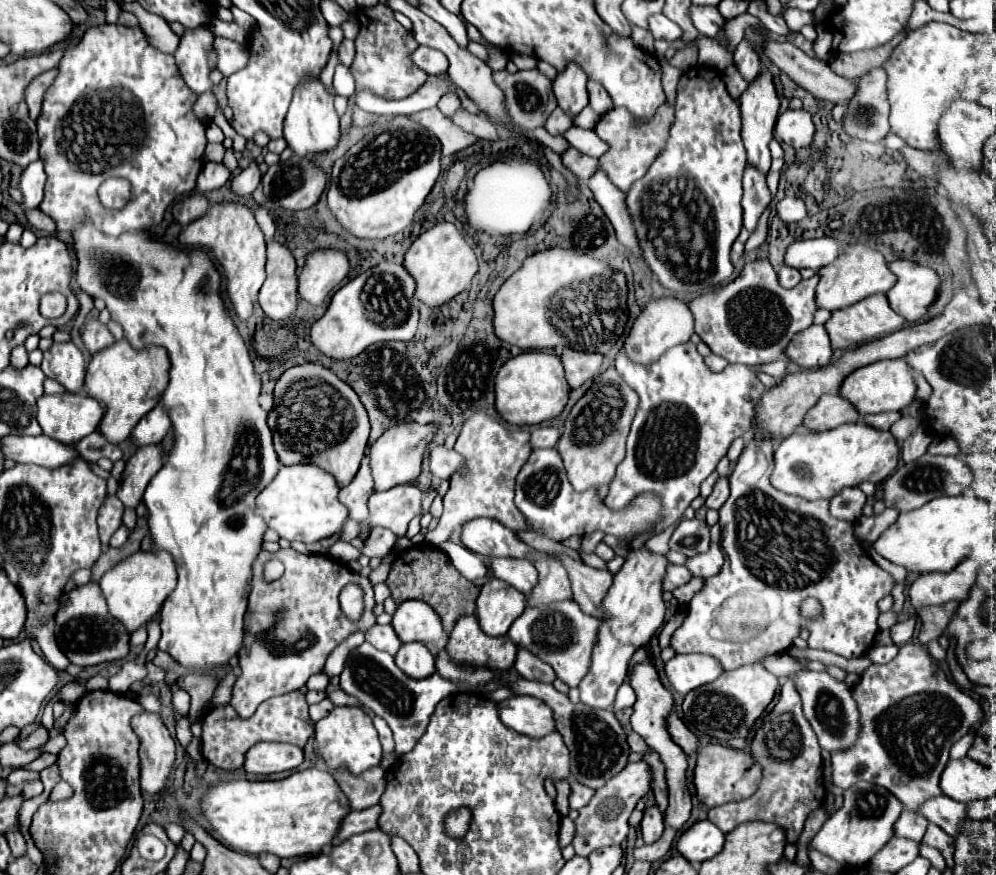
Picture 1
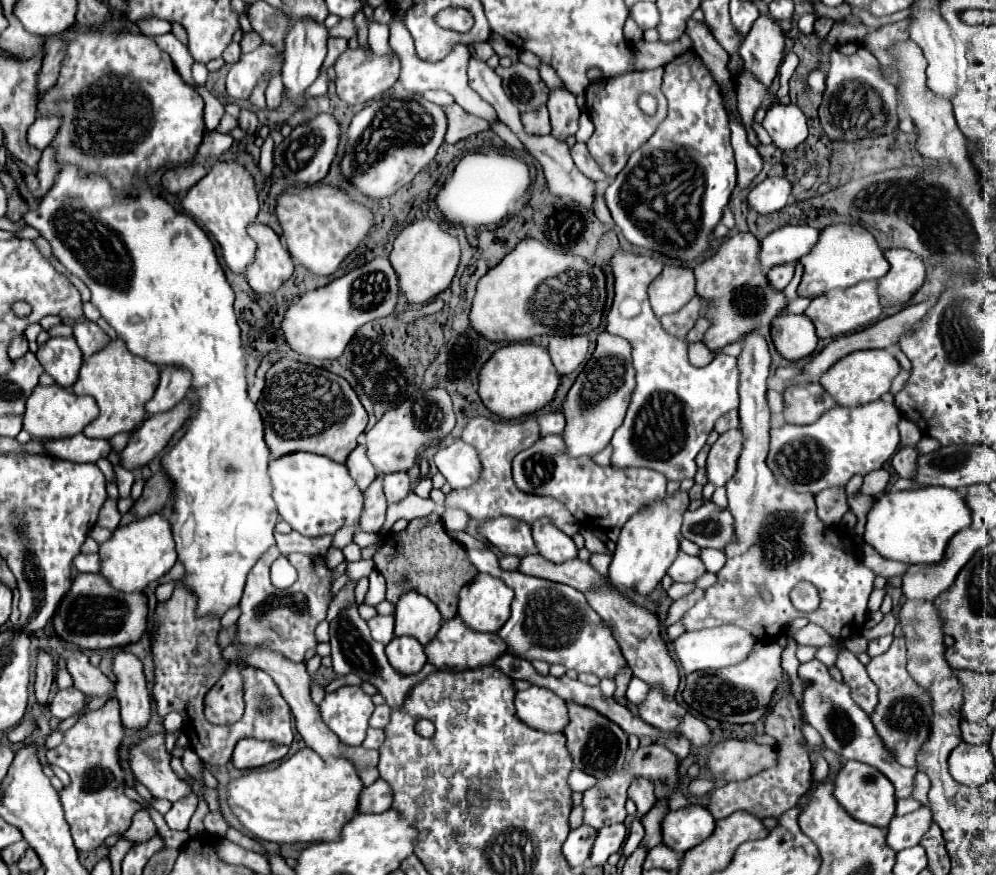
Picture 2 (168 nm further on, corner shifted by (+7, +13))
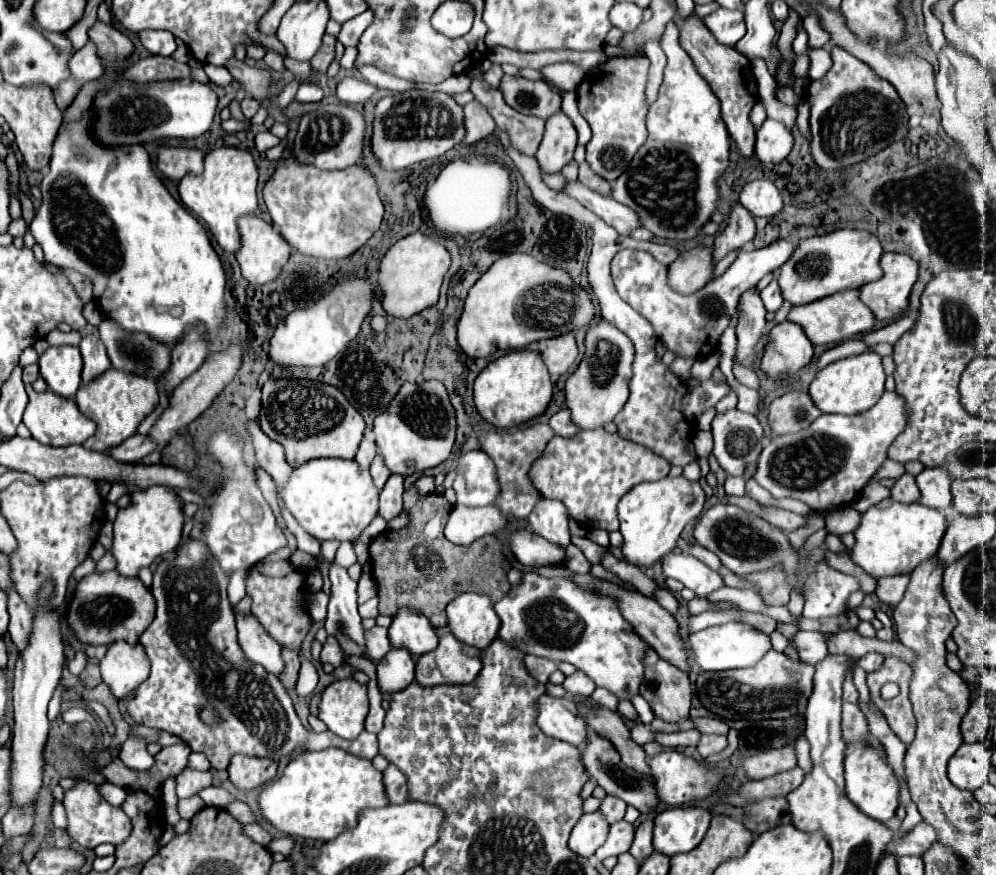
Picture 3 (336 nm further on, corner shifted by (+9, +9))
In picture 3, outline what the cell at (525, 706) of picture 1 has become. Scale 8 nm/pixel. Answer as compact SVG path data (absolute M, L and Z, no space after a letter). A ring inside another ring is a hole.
M543 694L537 702L537 726L543 734L569 742L573 746L585 744L585 718L569 698L553 698Z

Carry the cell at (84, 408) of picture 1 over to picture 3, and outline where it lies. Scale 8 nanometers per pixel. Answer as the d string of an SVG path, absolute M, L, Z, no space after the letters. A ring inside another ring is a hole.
M25 384L27 394L29 394L29 404L23 414L23 424L29 428L31 436L49 446L71 446L71 444L83 444L89 436L95 432L95 422L83 416L77 408L77 404L69 398L57 396L55 392L35 392L31 384Z

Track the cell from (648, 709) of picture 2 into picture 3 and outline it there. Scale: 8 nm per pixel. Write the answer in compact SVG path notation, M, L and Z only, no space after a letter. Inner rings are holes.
M693 718L693 728L707 734L727 734L727 724L719 718Z

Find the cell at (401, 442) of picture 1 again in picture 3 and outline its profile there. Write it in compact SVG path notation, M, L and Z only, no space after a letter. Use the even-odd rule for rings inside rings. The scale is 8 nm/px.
M439 380L423 384L403 384L393 404L375 420L377 452L393 474L411 476L445 462L455 442L455 410L447 390Z

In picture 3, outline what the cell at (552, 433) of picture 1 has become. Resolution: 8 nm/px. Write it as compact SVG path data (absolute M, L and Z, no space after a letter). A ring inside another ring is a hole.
M567 408L559 410L557 414L553 414L553 416L549 418L549 426L553 428L553 432L555 432L557 436L573 436L575 432L579 432L579 430L573 428L573 422L569 420L569 410L567 410Z

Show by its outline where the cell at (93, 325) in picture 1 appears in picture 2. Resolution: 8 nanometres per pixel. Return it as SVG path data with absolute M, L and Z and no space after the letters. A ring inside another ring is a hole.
M79 320L73 326L73 336L75 336L79 348L83 350L85 358L89 358L95 352L103 350L111 342L111 338L95 322L91 322L91 320Z

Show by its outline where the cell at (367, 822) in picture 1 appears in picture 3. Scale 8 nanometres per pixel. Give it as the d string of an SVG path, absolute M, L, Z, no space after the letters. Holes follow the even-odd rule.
M393 764L383 772L383 784L385 784L385 794L389 798L389 804L403 804L407 798L407 784L405 776L393 768Z

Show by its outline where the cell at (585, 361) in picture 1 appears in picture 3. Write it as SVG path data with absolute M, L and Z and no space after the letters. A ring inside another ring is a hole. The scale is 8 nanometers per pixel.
M565 334L565 336L557 336L557 338L547 340L545 350L541 352L543 362L547 364L553 380L557 380L561 374L569 372L577 354L579 354L579 348L575 342L575 334Z

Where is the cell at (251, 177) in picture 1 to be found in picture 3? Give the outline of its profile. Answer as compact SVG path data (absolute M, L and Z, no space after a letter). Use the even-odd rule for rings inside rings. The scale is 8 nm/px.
M247 96L247 98L241 102L241 110L243 110L245 118L247 118L247 120L251 120L251 118L257 114L257 110L259 110L259 102L257 102L255 98Z

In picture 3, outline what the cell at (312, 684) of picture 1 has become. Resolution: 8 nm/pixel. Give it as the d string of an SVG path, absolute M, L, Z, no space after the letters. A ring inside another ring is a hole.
M333 638L326 640L320 652L320 661L322 662L322 664L330 663L337 666L342 665L343 651L339 646L339 642L335 642Z

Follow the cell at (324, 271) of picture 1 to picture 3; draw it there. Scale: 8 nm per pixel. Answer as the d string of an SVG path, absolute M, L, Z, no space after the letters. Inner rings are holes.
M293 158L281 162L263 188L263 200L279 234L293 250L321 260L341 260L359 250L379 228L383 204L375 178L363 168L349 166L337 172L305 168Z

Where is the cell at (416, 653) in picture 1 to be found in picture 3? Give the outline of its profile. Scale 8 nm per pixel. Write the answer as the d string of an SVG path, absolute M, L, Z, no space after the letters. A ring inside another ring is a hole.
M393 648L377 662L377 680L381 692L399 692L415 680L415 658L407 648Z

